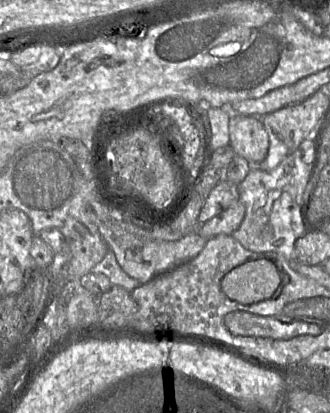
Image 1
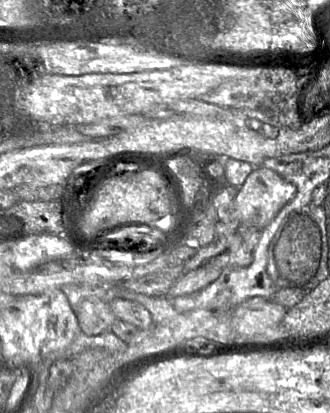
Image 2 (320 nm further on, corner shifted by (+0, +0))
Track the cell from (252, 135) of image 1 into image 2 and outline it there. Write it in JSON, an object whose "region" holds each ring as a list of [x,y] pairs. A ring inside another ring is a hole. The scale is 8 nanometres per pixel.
{"region":[[[254,168],[237,189],[233,204],[239,222],[262,231],[291,201],[296,187],[266,168]]]}

